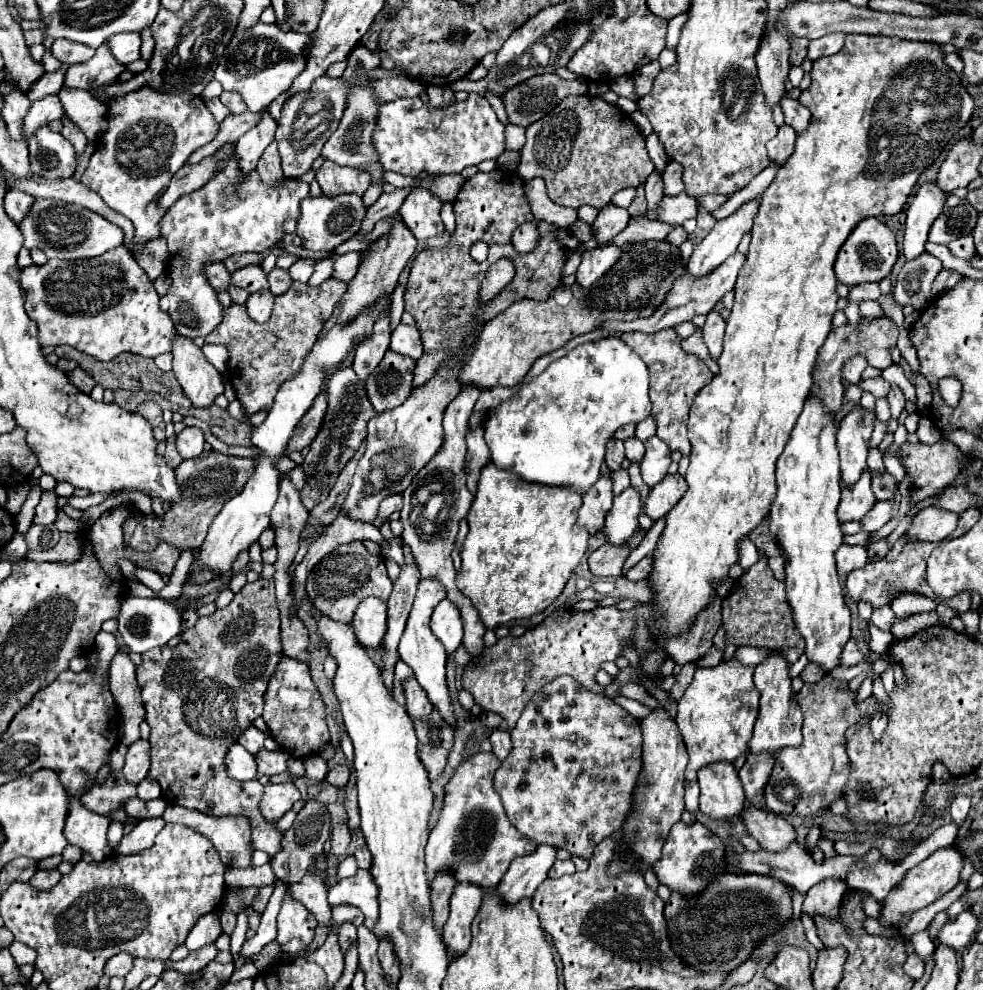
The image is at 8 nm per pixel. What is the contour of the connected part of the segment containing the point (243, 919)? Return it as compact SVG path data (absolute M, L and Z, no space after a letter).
M244 912L238 914L238 924L230 936L230 954L234 960L238 960L238 954L240 954L240 946L244 944L246 940L246 930L248 930L248 916Z

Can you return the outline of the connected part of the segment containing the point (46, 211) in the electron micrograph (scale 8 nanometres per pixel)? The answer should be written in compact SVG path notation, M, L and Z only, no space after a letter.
M34 198L34 204L30 206L26 218L18 224L24 246L28 250L38 248L46 254L46 258L58 258L58 260L78 260L78 258L96 258L104 254L106 250L112 250L122 244L124 232L102 218L100 214L86 210L82 206L70 206L66 202L48 202L42 198Z

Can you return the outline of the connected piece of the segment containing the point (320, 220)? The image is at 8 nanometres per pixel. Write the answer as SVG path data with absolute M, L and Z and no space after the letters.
M324 194L320 198L308 196L300 204L300 210L302 210L302 216L298 220L296 234L302 238L302 248L312 252L332 252L336 246L352 238L358 232L360 222L366 214L362 198L356 194L342 194L336 198L326 198Z

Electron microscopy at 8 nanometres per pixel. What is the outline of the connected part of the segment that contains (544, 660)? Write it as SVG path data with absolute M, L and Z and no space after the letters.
M616 606L594 608L588 612L574 610L570 616L568 610L558 610L542 624L528 628L522 636L506 636L498 640L480 654L478 662L468 662L462 674L462 688L468 690L484 710L500 714L510 728L520 718L534 692L556 676L570 674L578 684L600 694L604 690L596 684L594 676L602 662L614 662L620 656L622 644L630 640L634 616L636 612L622 612Z

